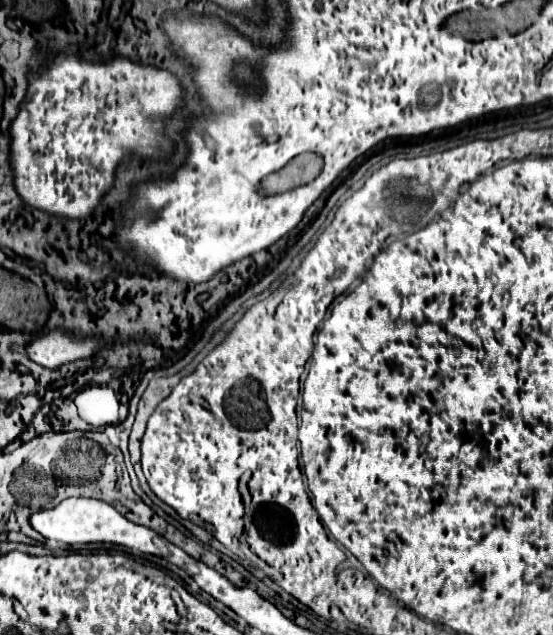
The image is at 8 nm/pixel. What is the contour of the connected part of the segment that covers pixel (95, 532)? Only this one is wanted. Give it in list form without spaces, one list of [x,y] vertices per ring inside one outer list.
[[[67,498],[61,504],[57,504],[55,508],[33,512],[29,516],[29,524],[43,538],[69,546],[89,543],[121,544],[121,546],[133,548],[137,552],[159,556],[159,550],[153,542],[157,538],[157,532],[153,532],[151,528],[129,522],[113,506],[109,506],[107,502],[95,500],[95,498]]]

